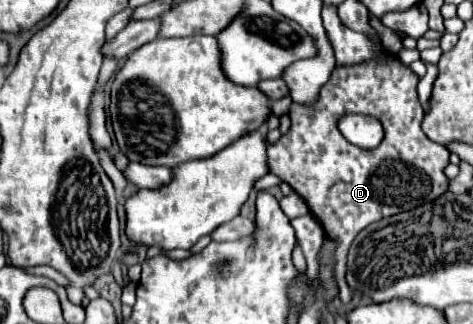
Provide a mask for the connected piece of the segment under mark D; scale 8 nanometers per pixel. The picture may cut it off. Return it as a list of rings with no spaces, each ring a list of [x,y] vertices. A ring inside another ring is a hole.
[[[378,37],[368,39],[378,47],[376,57],[362,65],[336,67],[314,105],[292,103],[288,113],[292,119],[290,131],[268,147],[270,173],[288,183],[318,219],[324,235],[338,241],[334,277],[338,277],[342,303],[348,303],[352,297],[344,279],[346,253],[352,239],[380,217],[410,211],[448,191],[444,167],[449,163],[450,152],[430,141],[420,129],[424,117],[416,93],[420,79],[396,55],[386,53]],[[346,113],[376,117],[384,127],[382,143],[368,151],[346,141],[338,131],[338,121]]]

